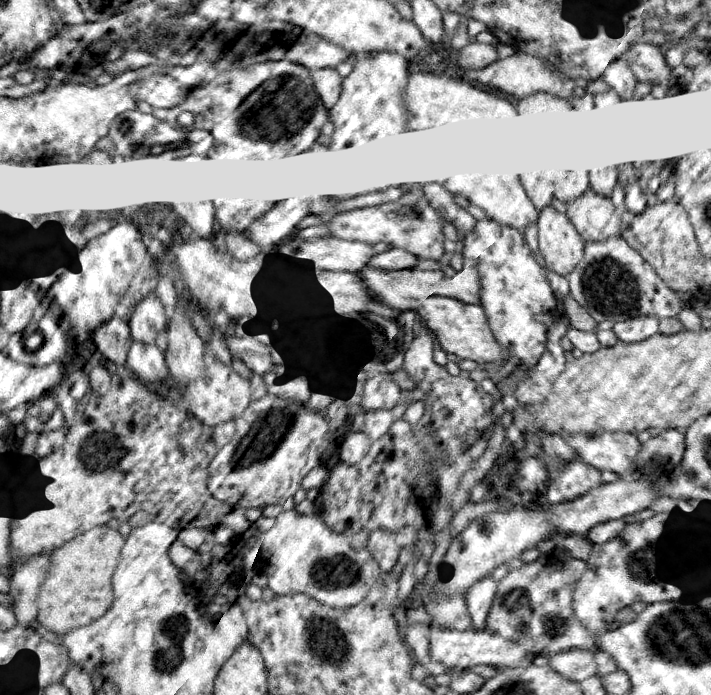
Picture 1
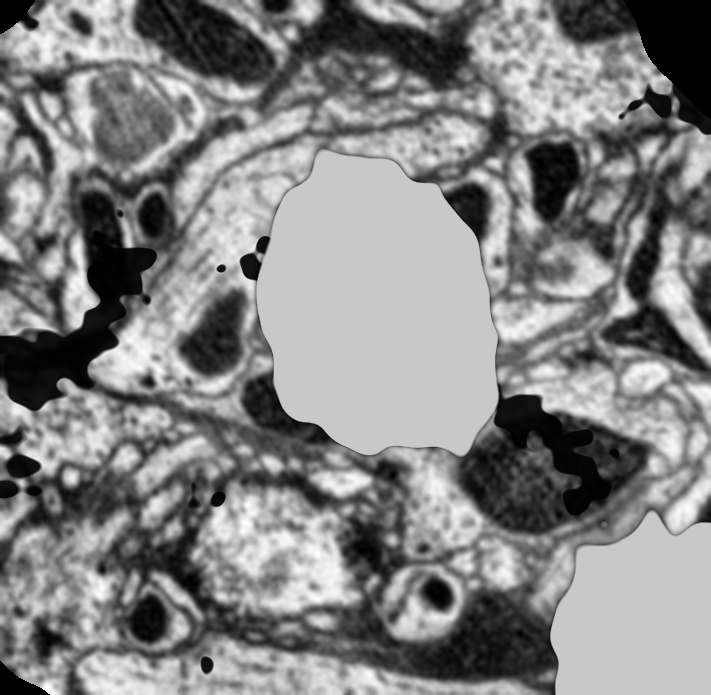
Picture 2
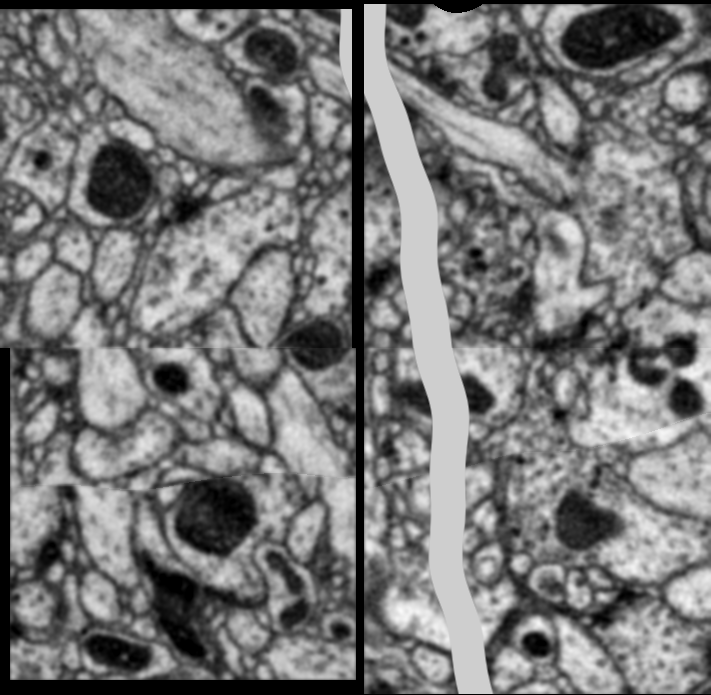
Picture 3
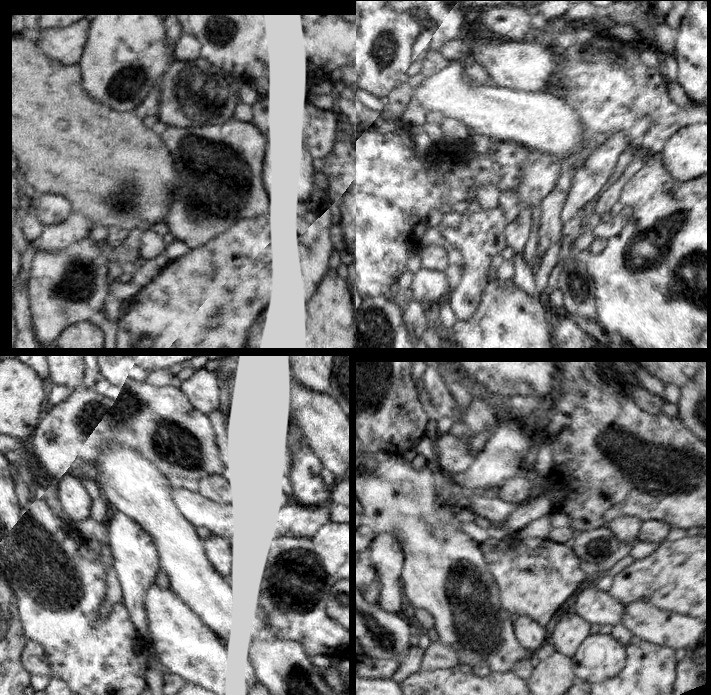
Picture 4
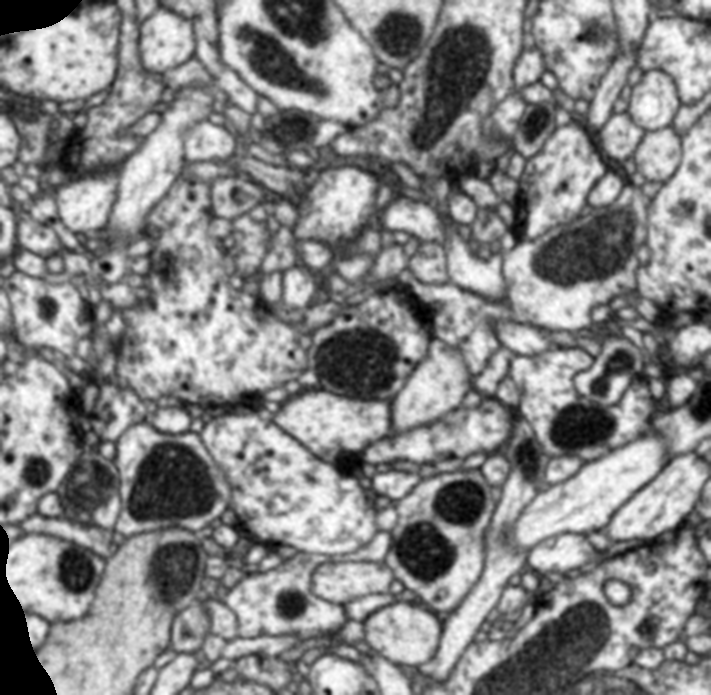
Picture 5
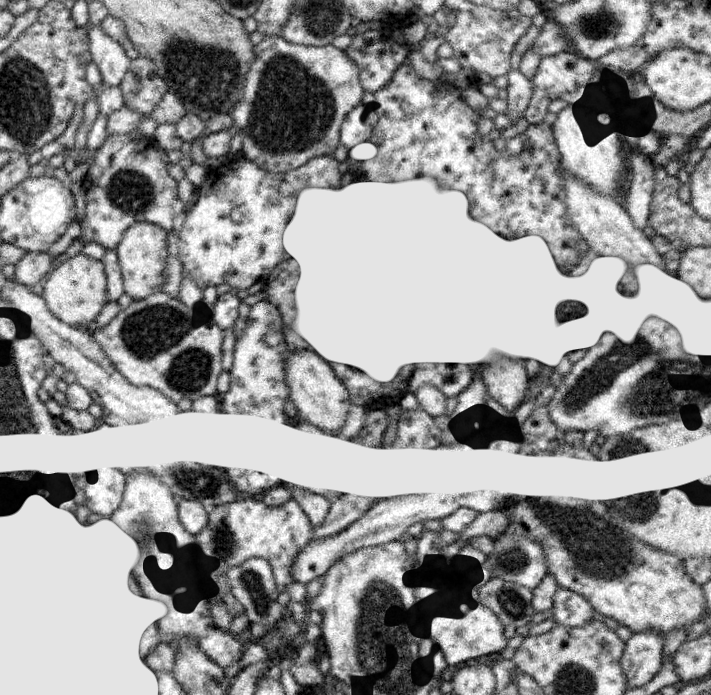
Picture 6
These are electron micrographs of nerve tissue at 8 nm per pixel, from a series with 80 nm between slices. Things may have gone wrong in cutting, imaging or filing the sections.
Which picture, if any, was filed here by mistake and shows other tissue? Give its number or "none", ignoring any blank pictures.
2

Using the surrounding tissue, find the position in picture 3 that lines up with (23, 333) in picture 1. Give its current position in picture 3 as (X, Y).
(530, 652)

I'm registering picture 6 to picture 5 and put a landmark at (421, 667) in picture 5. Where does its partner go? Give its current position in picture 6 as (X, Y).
(40, 295)

